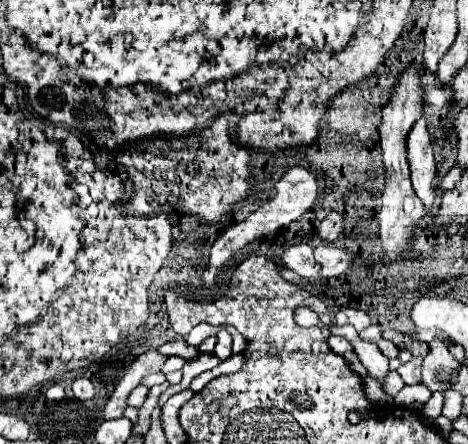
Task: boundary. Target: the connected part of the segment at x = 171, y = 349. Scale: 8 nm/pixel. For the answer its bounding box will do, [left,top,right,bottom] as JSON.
[159,339,195,359]

